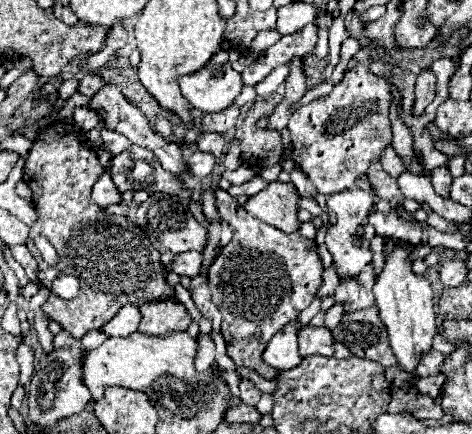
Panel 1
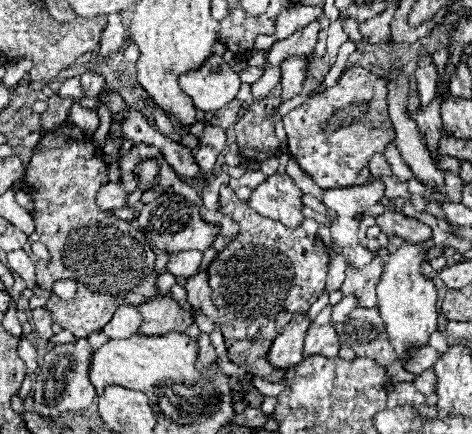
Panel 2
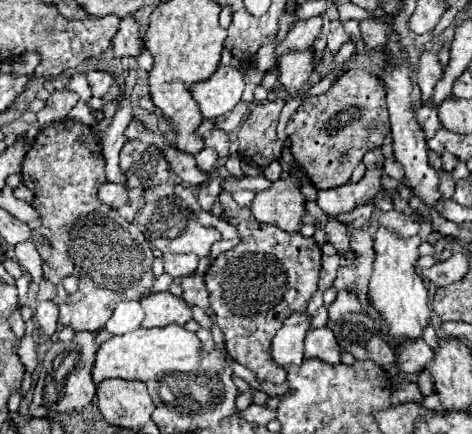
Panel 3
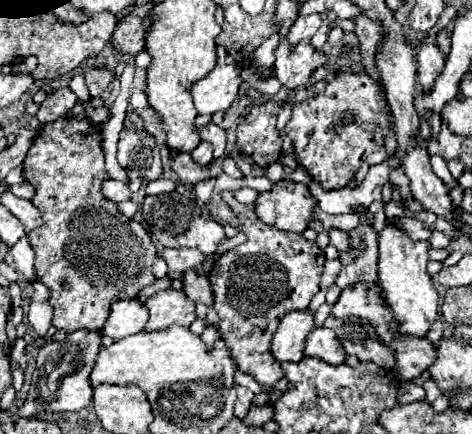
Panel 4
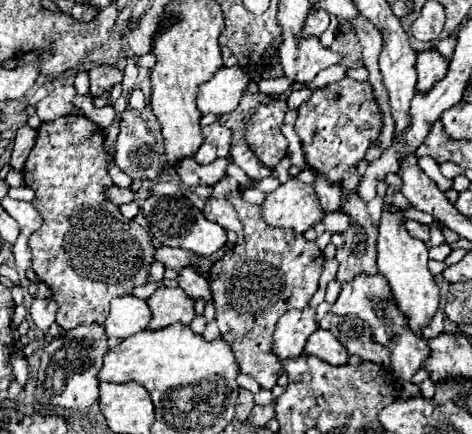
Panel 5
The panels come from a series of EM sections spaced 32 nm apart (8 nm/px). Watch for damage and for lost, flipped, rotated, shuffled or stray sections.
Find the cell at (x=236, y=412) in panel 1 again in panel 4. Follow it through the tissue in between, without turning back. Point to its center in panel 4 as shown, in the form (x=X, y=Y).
(x=259, y=416)

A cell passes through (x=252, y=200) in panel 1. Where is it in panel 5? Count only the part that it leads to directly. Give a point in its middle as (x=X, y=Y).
(x=294, y=206)

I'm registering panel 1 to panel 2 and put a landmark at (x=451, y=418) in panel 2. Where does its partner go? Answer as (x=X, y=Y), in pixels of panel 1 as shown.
(x=456, y=420)

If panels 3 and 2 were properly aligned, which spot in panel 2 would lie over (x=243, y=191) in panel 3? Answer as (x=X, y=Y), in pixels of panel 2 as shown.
(x=243, y=185)

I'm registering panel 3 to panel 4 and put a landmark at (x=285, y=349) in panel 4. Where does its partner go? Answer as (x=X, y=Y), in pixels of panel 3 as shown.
(x=287, y=350)

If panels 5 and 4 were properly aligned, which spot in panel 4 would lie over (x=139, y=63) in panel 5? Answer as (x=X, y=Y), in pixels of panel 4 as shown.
(x=138, y=62)

